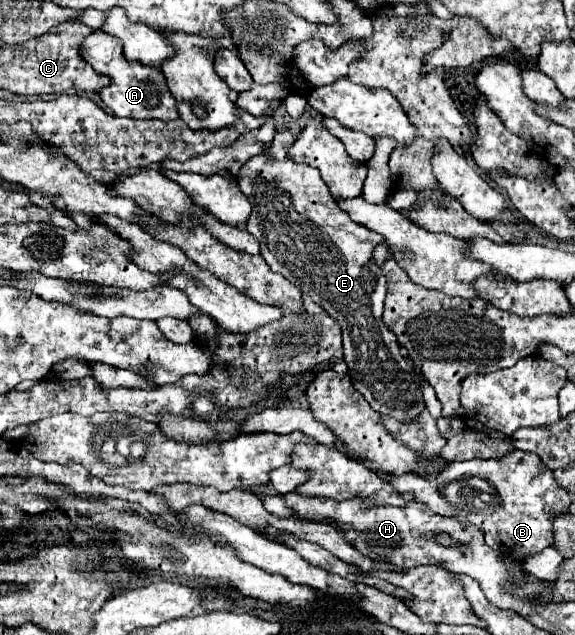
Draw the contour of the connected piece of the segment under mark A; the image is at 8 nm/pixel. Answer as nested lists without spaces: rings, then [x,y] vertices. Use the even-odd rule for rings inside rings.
[[[95,30],[89,34],[85,42],[79,44],[79,54],[85,58],[87,64],[93,66],[93,70],[101,76],[111,78],[111,84],[107,88],[99,90],[101,100],[105,102],[107,108],[113,110],[115,116],[121,118],[159,118],[159,120],[175,120],[179,118],[177,114],[177,102],[173,100],[165,76],[157,72],[157,68],[145,68],[145,64],[133,64],[125,60],[121,40],[115,36],[109,36],[103,30]]]

